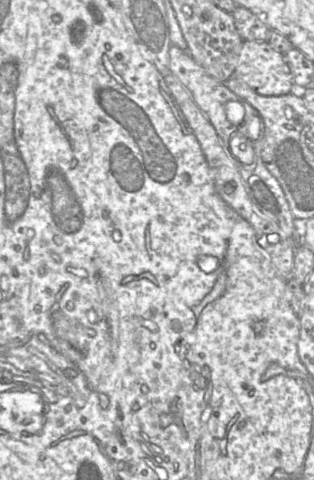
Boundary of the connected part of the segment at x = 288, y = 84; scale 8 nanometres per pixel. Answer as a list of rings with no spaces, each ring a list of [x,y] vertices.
[[[244,40],[238,57],[234,75],[246,83],[252,90],[263,96],[280,96],[291,93],[294,86],[291,73],[282,70],[284,54],[275,50],[269,42]]]

